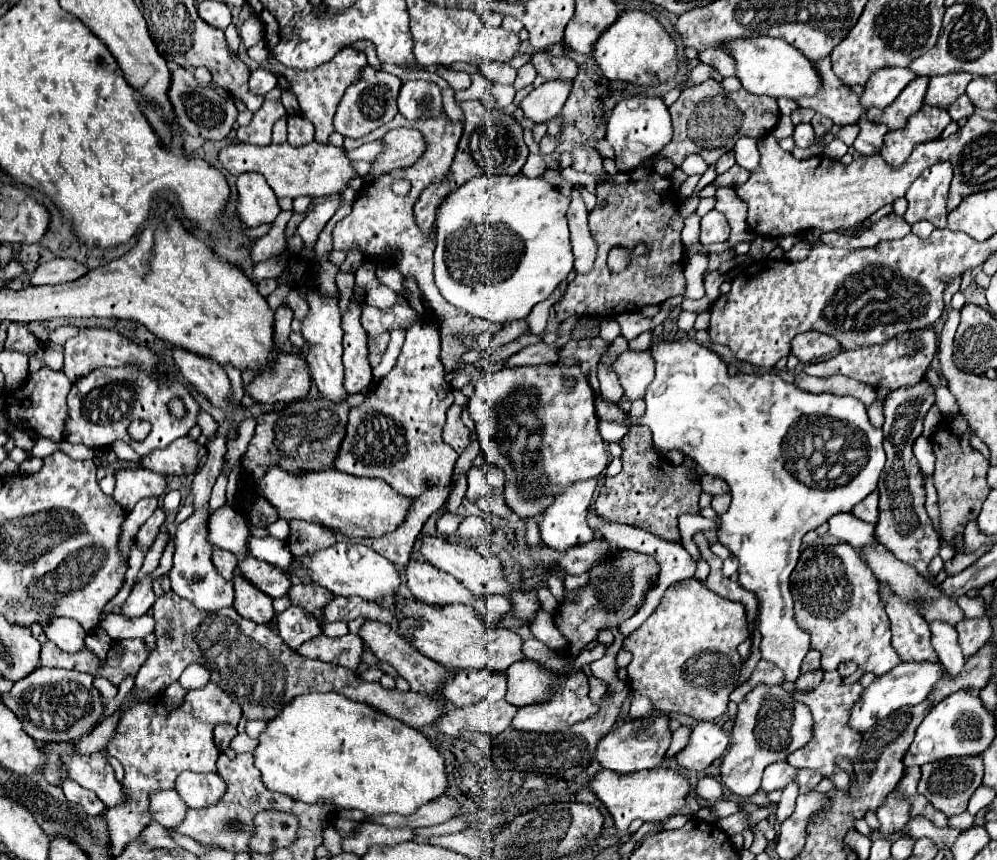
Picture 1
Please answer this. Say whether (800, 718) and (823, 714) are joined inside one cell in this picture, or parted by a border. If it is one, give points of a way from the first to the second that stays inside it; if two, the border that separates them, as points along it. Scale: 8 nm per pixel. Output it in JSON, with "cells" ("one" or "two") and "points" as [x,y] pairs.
{"cells":"two","points":[[806,745],[810,743],[811,737],[813,737],[815,722],[807,705],[803,705],[803,702],[796,700],[793,697],[793,693]]}

